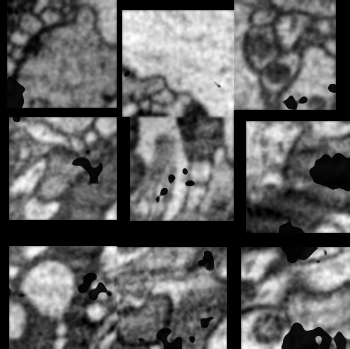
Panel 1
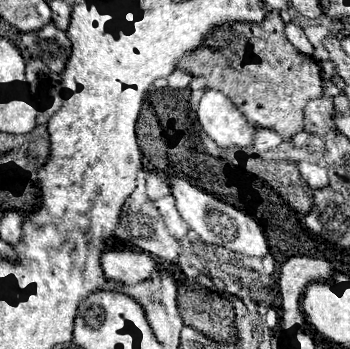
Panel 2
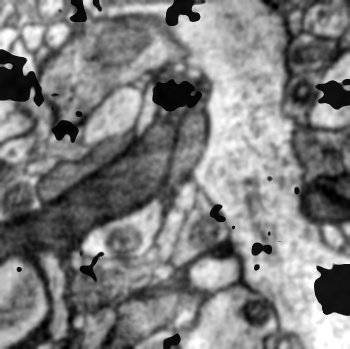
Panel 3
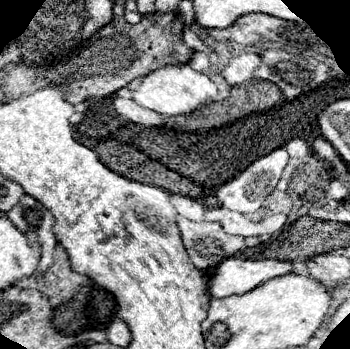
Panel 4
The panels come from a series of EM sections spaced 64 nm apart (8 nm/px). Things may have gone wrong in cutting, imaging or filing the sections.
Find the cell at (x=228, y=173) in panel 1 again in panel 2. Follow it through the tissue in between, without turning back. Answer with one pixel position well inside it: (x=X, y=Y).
(x=138, y=228)

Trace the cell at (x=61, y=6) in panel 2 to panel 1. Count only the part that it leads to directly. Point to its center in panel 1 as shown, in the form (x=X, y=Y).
(x=262, y=18)

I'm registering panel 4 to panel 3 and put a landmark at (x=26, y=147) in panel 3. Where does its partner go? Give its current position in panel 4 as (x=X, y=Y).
(x=239, y=35)

